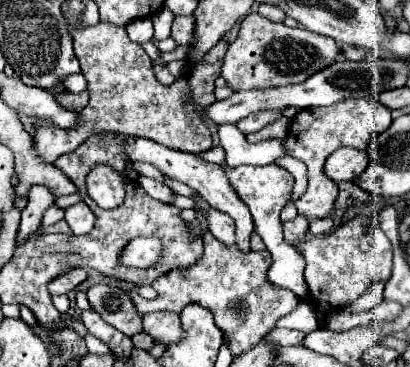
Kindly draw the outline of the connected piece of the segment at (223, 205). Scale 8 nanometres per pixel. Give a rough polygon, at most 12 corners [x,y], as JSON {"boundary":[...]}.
{"boundary":[[127,138],[133,162],[199,192],[235,222],[235,244],[245,254],[253,234],[249,208],[231,192],[219,164],[197,154]]}

